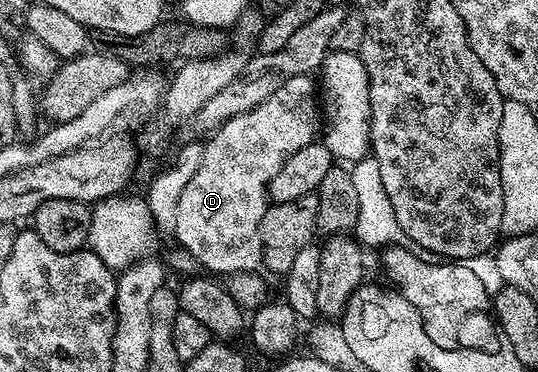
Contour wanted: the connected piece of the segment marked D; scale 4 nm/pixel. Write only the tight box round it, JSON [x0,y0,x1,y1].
[173,75,320,275]

